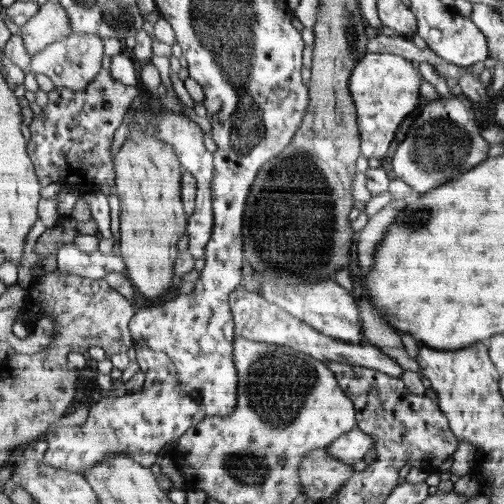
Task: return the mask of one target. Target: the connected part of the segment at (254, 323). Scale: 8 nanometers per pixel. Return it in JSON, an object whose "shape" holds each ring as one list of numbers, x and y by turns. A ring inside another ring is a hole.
{"shape":[[238,286,230,295,231,313,234,315,235,334,248,338,252,342,268,342,268,344,280,344,288,348,296,349,304,354,311,355,312,358,319,359,320,362,340,362,340,364,352,364,352,366,364,366,372,370,384,371,392,377,401,378,404,368,400,368,388,354,382,350,374,348,365,343,349,343,340,339,330,338,322,334,315,327,290,314,287,310,279,307,258,294,245,290,243,286]]}

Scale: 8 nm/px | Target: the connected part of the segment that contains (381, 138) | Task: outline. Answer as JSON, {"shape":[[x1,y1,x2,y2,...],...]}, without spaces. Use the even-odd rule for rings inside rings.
{"shape":[[368,54,360,59,353,70,349,87,355,101,355,110,359,114,359,132,362,135,362,152,366,159,382,159,388,152,400,124,404,118,420,108,420,84,412,61,394,54]]}

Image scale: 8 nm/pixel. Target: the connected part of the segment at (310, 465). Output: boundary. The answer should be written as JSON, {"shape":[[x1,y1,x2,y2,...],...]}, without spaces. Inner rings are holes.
{"shape":[[327,449,312,450,300,461,300,483,310,500,333,499,356,471,335,459]]}

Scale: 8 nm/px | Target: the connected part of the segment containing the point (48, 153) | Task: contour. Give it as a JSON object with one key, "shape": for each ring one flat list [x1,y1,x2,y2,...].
{"shape":[[100,68,97,77,86,86,84,91,60,89,56,87,48,93,48,103,42,107,42,115,33,114,27,135,30,145,28,151,35,164,36,174,44,186,60,184,64,188,74,188,79,192,100,192,108,196,115,186,115,170,112,160,114,132,124,120,124,114,132,100,140,93,140,86,125,86,111,76,111,72]]}

